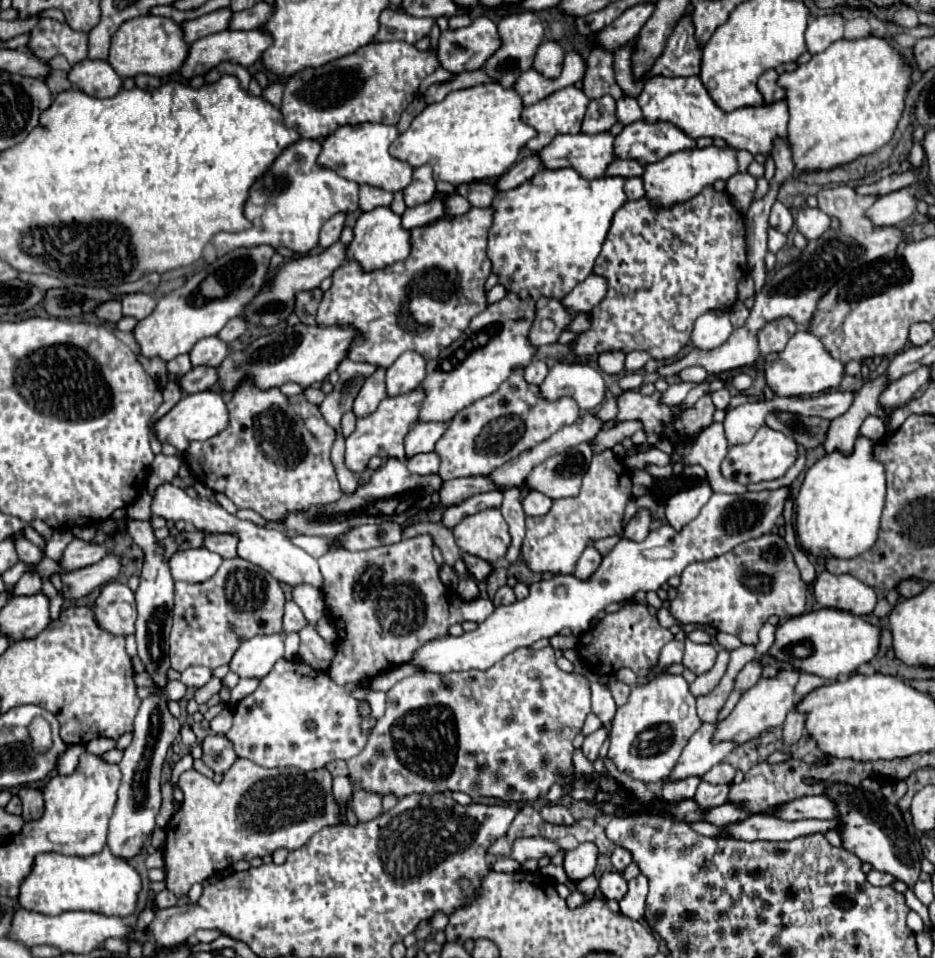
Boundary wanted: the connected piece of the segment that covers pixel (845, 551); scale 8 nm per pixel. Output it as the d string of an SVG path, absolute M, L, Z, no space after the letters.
M857 438L851 456L833 452L807 470L795 500L795 530L803 550L809 554L855 558L875 544L885 504L885 468L873 458L873 446L875 442L869 438Z

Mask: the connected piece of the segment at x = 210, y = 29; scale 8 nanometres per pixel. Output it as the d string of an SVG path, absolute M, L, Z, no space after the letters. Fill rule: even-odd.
M217 10L217 12L205 14L201 18L183 22L181 24L183 38L185 38L187 44L191 44L197 38L203 38L203 36L209 36L209 34L215 34L215 32L221 32L221 30L227 30L229 28L229 18L231 18L231 10Z

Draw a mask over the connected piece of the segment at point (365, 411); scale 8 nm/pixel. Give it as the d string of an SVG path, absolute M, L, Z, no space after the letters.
M379 368L373 376L369 376L359 390L355 402L353 402L353 414L355 418L365 418L377 410L381 400L385 398L385 370Z

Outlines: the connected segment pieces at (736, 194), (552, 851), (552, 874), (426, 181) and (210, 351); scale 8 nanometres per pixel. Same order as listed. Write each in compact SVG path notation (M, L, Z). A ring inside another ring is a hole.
M737 172L731 182L727 182L727 194L731 196L731 202L733 206L745 214L753 202L753 194L755 194L755 188L757 188L757 180L751 176L751 174L741 174ZM729 184L731 184L731 192L729 192Z
M541 836L537 838L519 838L515 840L513 844L513 852L511 852L511 858L515 858L517 862L525 862L525 860L539 860L539 858L551 858L559 852L559 844L553 842L553 840L545 840Z
M549 864L546 867L540 868L538 871L542 875L555 879L557 883L565 884L571 892L577 889L576 884L567 877L563 865L555 866Z
M419 166L413 170L413 182L403 190L405 204L407 204L407 208L425 204L425 202L429 202L429 198L433 198L435 192L437 192L437 188L435 188L435 180L431 176L429 166Z
M209 336L199 340L193 350L189 352L193 366L213 366L217 368L227 356L227 344L221 342L217 336Z

